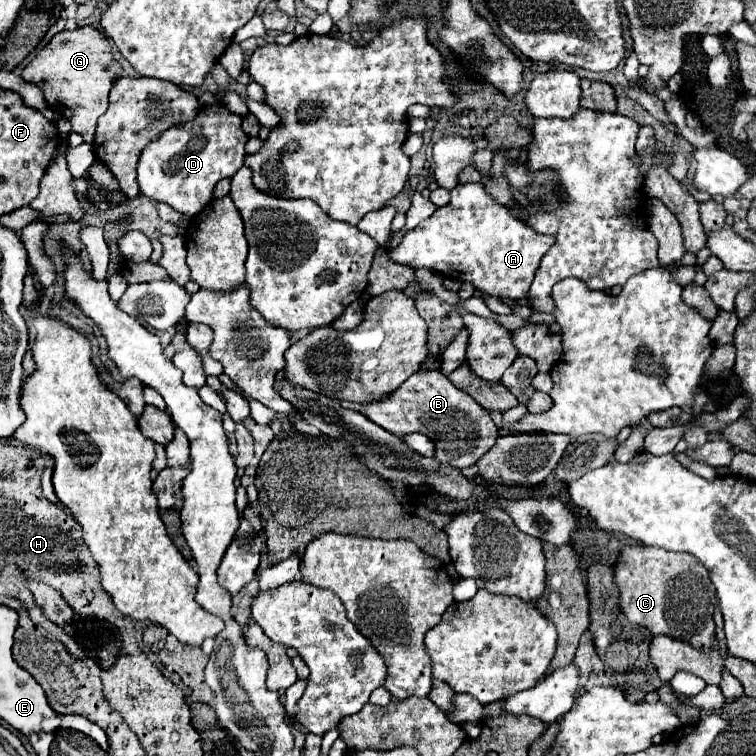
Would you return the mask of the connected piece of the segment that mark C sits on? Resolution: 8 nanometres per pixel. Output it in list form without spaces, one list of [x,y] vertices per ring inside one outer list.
[[[624,546],[616,564],[616,584],[620,588],[620,608],[630,622],[646,626],[654,636],[666,634],[696,648],[712,648],[716,588],[708,570],[692,554],[648,546]]]

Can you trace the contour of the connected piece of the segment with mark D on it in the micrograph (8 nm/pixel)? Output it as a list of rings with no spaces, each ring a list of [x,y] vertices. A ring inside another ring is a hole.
[[[220,102],[206,106],[194,120],[168,128],[144,148],[138,160],[140,192],[150,200],[172,206],[176,212],[196,216],[212,200],[214,186],[244,164],[246,140],[240,116],[228,112]]]

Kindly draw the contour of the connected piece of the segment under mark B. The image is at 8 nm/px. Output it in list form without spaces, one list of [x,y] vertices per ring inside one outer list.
[[[420,370],[412,374],[392,396],[372,404],[352,404],[350,408],[362,412],[374,424],[396,436],[412,432],[428,436],[434,440],[436,460],[454,468],[468,468],[476,464],[476,460],[480,460],[480,456],[488,452],[498,438],[498,428],[490,414],[438,370]]]

